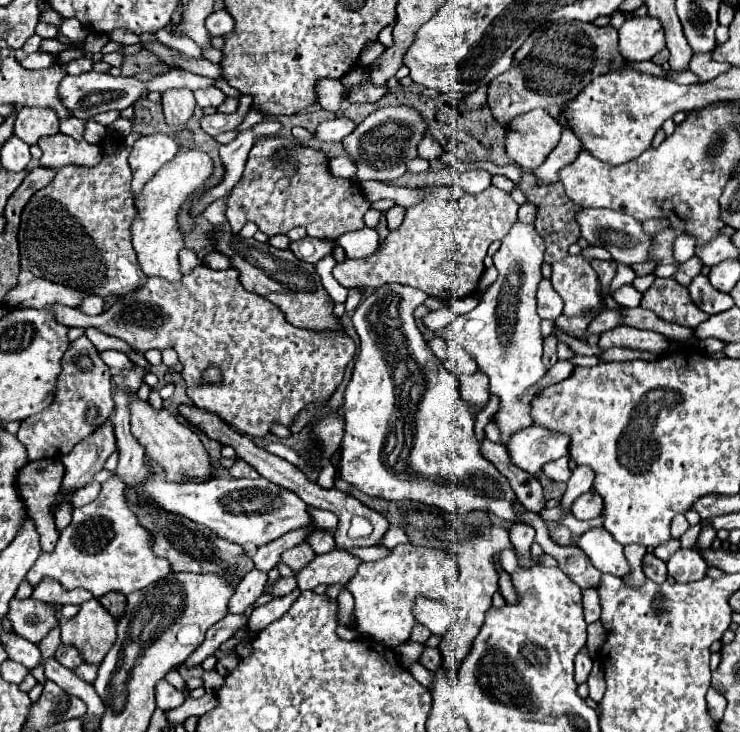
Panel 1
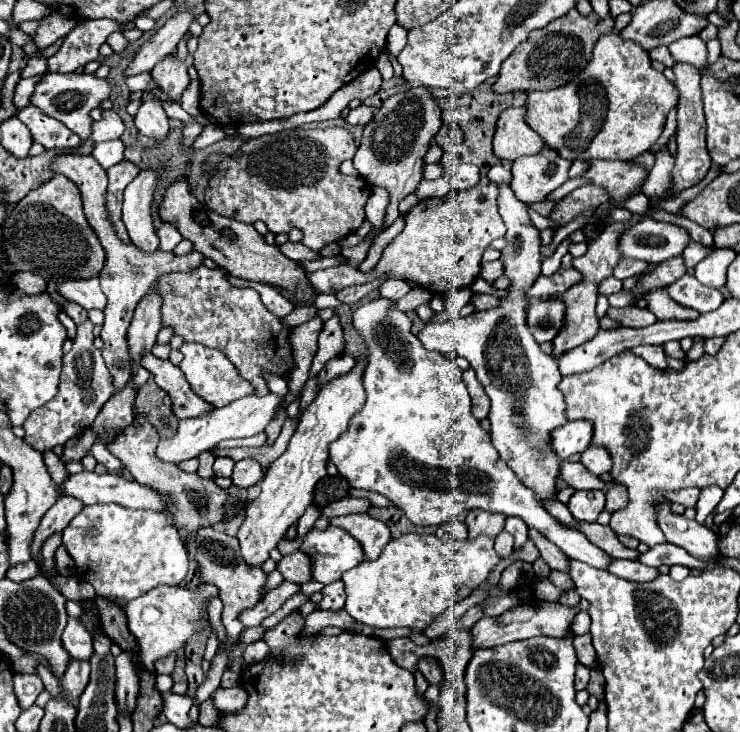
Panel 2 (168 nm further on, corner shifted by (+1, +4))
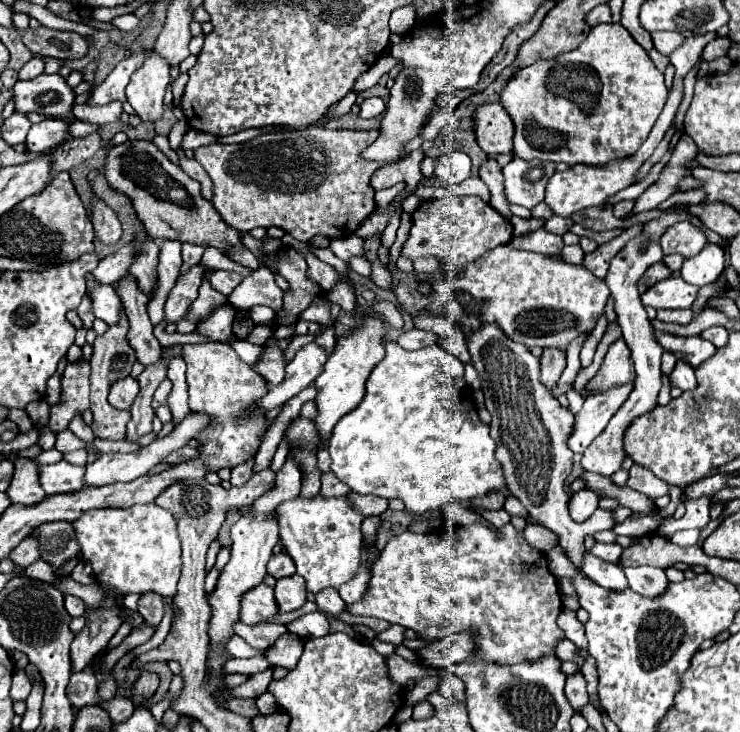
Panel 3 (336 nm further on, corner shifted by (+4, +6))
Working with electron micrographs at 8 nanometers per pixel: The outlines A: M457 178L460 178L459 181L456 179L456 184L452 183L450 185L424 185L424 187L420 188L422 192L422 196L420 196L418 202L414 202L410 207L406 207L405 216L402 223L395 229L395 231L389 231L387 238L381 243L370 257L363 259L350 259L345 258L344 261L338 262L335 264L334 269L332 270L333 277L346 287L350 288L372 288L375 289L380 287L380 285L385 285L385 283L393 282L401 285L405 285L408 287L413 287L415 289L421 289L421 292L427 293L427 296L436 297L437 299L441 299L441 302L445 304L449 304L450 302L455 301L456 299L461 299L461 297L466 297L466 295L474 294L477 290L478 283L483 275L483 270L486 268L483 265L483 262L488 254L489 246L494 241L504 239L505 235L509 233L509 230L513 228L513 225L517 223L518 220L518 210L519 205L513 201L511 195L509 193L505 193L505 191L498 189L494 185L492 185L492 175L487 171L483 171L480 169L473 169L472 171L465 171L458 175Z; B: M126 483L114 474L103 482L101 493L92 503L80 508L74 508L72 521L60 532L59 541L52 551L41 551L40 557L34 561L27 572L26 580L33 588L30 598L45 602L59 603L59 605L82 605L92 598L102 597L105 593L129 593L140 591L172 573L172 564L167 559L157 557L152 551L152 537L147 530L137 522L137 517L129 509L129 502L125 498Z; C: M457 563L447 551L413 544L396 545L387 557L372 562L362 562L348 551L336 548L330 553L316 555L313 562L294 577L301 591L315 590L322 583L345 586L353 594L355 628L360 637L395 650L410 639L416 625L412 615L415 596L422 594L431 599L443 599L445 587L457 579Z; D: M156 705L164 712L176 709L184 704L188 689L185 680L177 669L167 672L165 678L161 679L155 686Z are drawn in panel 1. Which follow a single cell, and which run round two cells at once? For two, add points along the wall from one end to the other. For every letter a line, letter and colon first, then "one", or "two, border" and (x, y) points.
A: two, border (456, 183), (471, 193), (478, 193), (491, 185)
B: two, border (33, 588), (43, 578), (49, 577), (56, 580), (64, 588), (84, 588), (93, 597)
C: two, border (361, 561), (353, 574), (345, 587)
D: two, border (163, 678), (175, 687), (186, 695)

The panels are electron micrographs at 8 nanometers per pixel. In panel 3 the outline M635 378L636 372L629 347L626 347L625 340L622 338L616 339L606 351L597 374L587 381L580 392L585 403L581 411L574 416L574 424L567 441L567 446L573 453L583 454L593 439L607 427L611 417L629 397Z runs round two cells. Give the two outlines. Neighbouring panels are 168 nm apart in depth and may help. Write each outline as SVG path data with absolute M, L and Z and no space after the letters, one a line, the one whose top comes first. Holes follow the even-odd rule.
M622 338L616 339L606 351L597 374L587 381L580 394L583 399L588 399L613 387L626 384L633 386L635 378L636 372L629 347L626 347Z
M626 384L584 399L583 408L574 416L574 424L567 441L567 446L573 453L585 452L625 403L631 390L632 385Z

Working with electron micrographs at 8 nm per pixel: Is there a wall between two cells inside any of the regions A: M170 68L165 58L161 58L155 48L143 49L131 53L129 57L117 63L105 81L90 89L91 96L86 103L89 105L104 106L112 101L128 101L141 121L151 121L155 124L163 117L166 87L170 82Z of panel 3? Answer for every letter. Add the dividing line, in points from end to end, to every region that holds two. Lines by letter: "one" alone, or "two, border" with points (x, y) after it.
A: two, border (148, 50), (145, 59), (130, 75), (125, 85), (124, 95), (126, 99)

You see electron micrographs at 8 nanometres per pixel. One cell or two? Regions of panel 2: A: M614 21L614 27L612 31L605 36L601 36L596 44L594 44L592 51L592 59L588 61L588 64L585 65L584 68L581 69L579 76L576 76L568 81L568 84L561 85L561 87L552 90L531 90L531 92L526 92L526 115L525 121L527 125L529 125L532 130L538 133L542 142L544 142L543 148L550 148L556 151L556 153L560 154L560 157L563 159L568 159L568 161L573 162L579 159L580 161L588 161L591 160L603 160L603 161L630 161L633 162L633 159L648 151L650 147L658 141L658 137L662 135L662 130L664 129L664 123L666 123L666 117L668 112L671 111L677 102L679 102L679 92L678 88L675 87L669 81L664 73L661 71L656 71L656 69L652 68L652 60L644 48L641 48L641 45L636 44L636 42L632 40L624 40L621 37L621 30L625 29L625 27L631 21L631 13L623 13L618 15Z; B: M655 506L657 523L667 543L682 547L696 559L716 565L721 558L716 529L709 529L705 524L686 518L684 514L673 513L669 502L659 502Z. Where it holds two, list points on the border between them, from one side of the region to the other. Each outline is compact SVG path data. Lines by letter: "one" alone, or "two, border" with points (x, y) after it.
A: one
B: one

